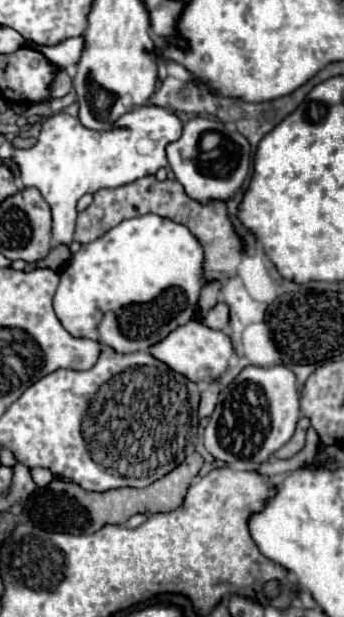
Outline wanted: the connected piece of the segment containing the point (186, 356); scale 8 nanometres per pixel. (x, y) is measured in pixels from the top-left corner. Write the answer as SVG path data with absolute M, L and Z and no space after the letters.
M188 321L186 325L180 325L168 337L164 337L164 341L152 345L152 349L148 349L148 353L152 353L152 357L166 363L176 373L186 375L194 383L200 383L200 381L210 383L212 379L220 377L220 373L226 369L228 359L232 357L234 349L232 349L230 339L222 331L208 329L200 321Z

